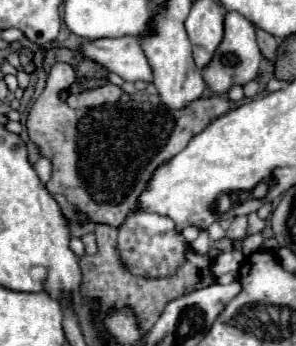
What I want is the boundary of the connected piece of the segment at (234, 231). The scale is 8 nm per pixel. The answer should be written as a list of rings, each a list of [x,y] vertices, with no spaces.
[[[244,215],[236,217],[230,223],[230,227],[226,231],[226,237],[230,237],[230,239],[242,239],[242,237],[246,237],[246,217]]]

